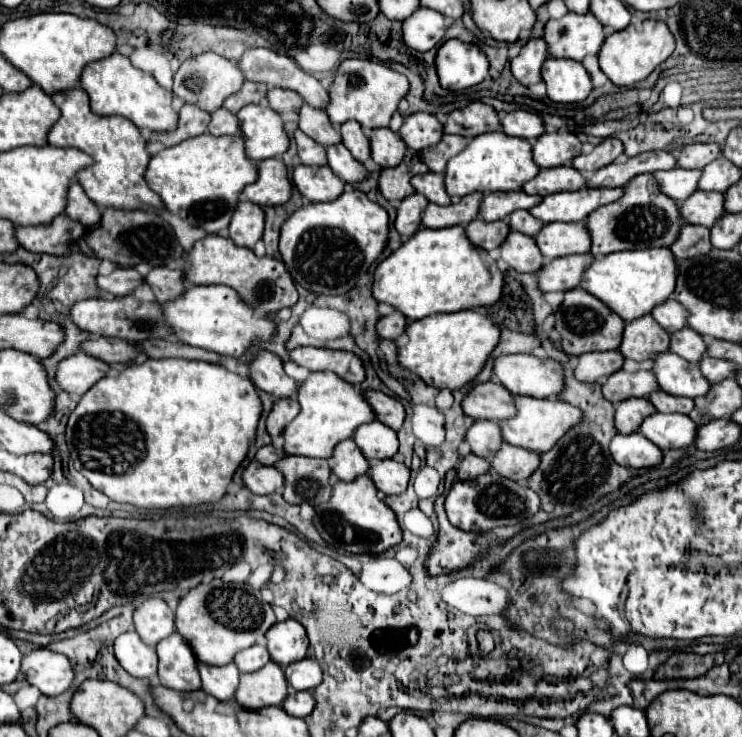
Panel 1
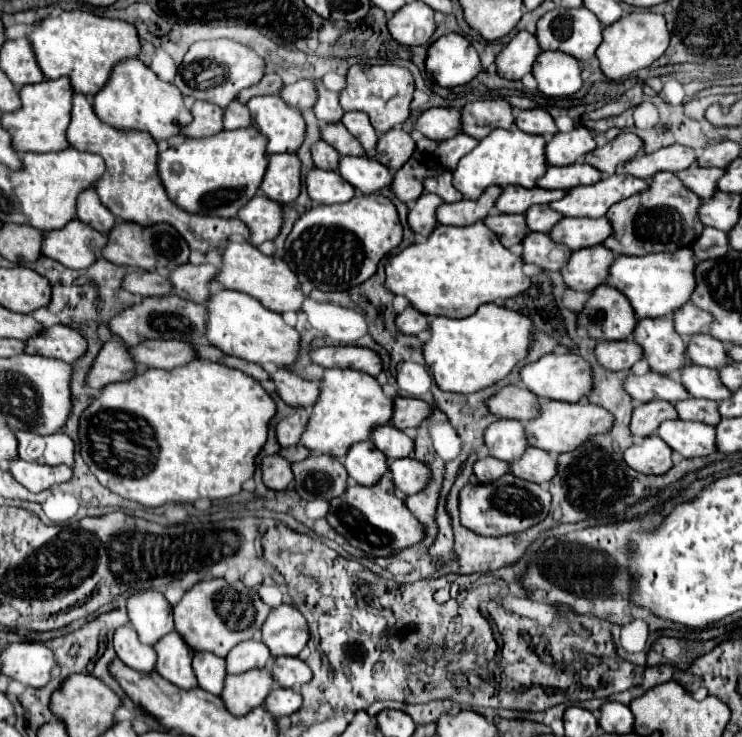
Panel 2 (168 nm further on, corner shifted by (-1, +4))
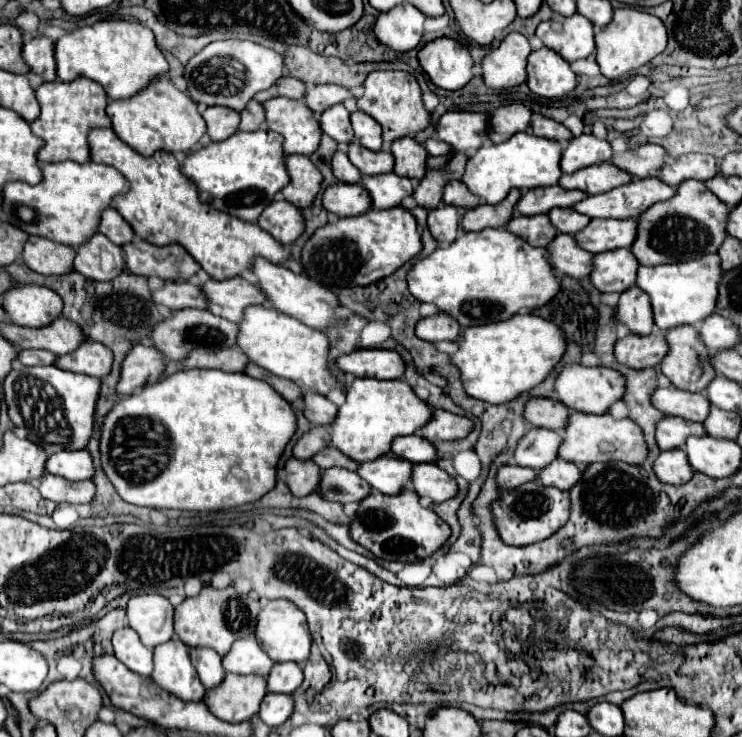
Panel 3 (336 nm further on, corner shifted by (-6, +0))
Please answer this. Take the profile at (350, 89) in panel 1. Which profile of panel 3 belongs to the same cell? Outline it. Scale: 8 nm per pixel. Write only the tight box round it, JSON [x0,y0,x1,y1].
[358,72,430,148]

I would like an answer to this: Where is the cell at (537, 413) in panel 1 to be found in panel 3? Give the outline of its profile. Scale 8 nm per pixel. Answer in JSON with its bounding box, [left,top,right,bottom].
[558,412,648,464]

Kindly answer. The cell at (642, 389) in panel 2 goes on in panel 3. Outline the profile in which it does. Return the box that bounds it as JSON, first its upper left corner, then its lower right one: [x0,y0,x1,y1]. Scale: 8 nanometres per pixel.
[652,388,710,422]

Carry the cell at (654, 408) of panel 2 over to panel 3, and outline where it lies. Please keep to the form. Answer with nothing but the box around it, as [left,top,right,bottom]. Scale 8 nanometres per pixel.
[656,416,706,450]

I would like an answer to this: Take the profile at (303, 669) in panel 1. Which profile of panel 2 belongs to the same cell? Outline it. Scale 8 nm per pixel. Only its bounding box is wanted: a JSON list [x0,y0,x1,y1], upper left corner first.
[271,656,313,688]

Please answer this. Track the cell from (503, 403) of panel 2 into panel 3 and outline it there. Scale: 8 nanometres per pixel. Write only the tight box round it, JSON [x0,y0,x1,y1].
[524,398,570,430]

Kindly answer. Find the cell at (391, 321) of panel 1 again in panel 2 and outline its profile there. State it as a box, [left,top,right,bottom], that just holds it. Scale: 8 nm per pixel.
[395,306,427,334]

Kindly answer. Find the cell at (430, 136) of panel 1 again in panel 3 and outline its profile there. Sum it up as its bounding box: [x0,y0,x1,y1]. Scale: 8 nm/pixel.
[436,112,488,152]

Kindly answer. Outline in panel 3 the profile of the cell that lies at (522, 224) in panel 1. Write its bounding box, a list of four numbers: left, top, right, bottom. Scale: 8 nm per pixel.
[548,208,590,234]

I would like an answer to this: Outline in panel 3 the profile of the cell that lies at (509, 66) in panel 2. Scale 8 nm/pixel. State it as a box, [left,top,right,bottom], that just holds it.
[482,32,532,88]

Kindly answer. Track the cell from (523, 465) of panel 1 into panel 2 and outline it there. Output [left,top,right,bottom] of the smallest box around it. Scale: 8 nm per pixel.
[511,448,557,484]

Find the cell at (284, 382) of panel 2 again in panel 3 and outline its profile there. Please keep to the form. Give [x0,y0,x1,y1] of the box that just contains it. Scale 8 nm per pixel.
[304,392,336,426]

